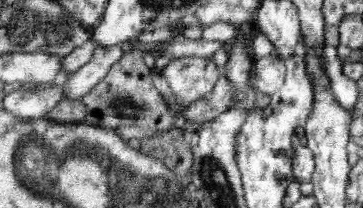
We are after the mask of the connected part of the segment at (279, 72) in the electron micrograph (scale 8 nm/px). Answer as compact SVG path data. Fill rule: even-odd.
M272 54L255 59L253 67L254 89L265 94L273 94L286 79L286 66L281 56Z

